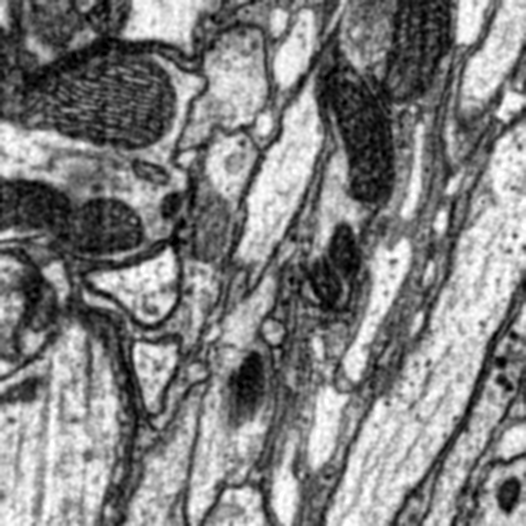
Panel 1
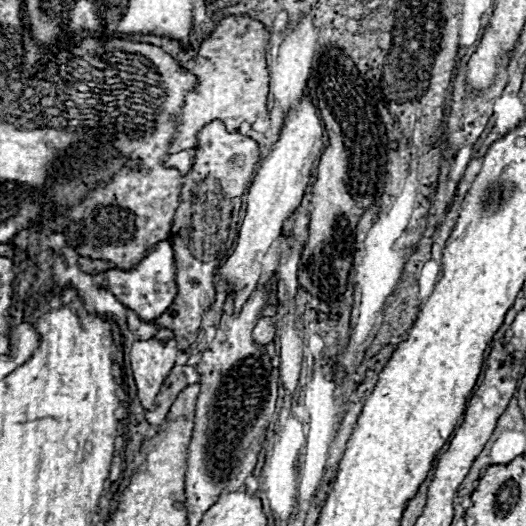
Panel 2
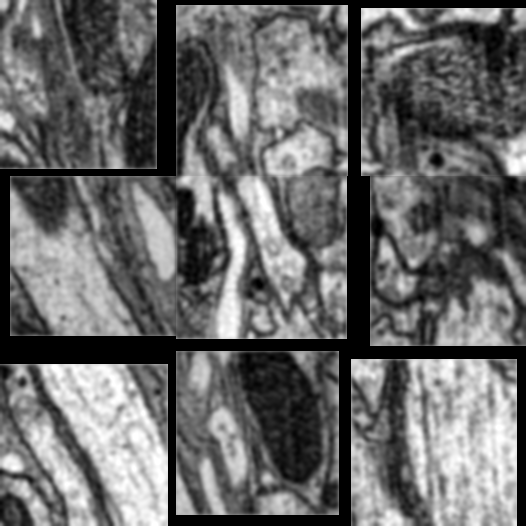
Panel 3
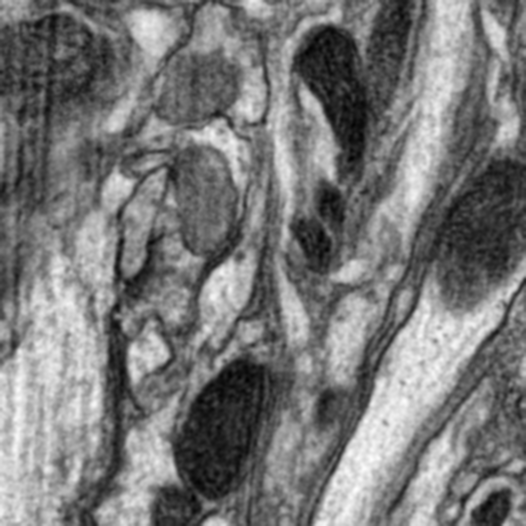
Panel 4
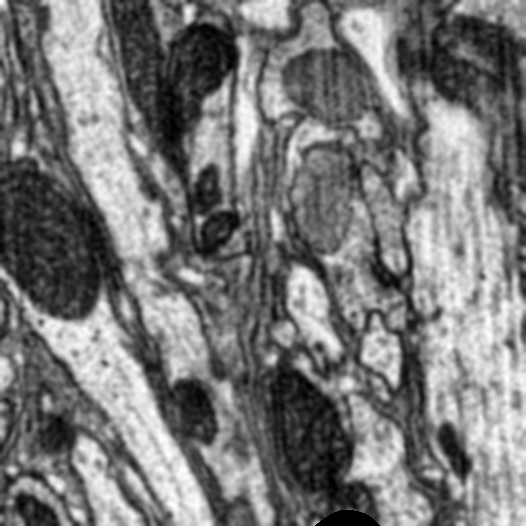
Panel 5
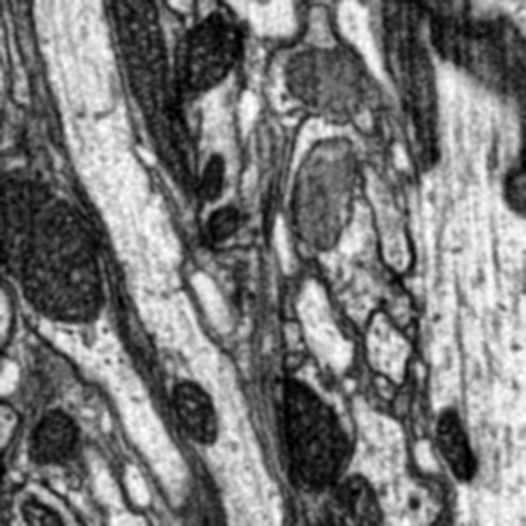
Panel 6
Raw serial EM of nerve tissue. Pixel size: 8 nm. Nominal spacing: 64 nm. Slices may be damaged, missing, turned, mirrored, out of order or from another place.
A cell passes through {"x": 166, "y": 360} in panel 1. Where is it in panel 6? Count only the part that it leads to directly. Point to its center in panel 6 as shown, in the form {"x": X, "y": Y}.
{"x": 386, "y": 351}

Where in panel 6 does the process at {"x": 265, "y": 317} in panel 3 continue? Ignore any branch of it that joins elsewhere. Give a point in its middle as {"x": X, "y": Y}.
{"x": 290, "y": 333}

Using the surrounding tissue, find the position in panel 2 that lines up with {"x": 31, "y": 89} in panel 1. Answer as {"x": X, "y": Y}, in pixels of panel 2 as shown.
{"x": 31, "y": 89}

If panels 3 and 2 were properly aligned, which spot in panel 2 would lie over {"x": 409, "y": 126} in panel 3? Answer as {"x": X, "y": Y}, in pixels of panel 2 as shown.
{"x": 125, "y": 118}

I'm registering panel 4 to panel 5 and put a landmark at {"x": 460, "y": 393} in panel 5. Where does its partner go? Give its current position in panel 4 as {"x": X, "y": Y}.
{"x": 65, "y": 393}

